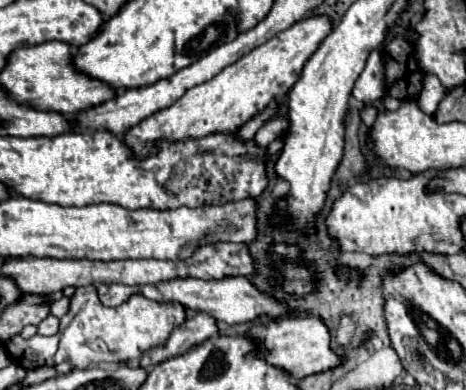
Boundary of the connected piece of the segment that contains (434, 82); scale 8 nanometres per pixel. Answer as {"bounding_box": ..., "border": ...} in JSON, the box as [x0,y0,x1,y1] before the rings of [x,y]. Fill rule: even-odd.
{"bounding_box":[416,75,446,115],"border":[[[426,75],[426,87],[422,89],[422,99],[416,99],[418,105],[428,113],[434,115],[438,103],[444,99],[446,95],[446,87],[440,83],[440,79],[436,75]]]}

